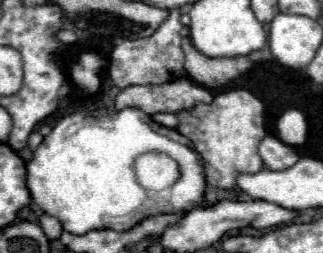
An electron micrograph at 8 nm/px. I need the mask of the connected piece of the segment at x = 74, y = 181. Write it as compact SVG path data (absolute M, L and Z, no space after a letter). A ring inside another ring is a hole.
M126 108L102 118L82 116L80 112L62 118L28 162L28 188L34 204L58 218L70 234L100 228L128 230L152 214L192 210L202 200L206 186L200 156L192 148L162 136L164 130L146 124L146 116L138 108ZM144 152L166 152L180 164L182 176L168 190L168 198L160 198L160 206L140 188L132 170L134 158Z

